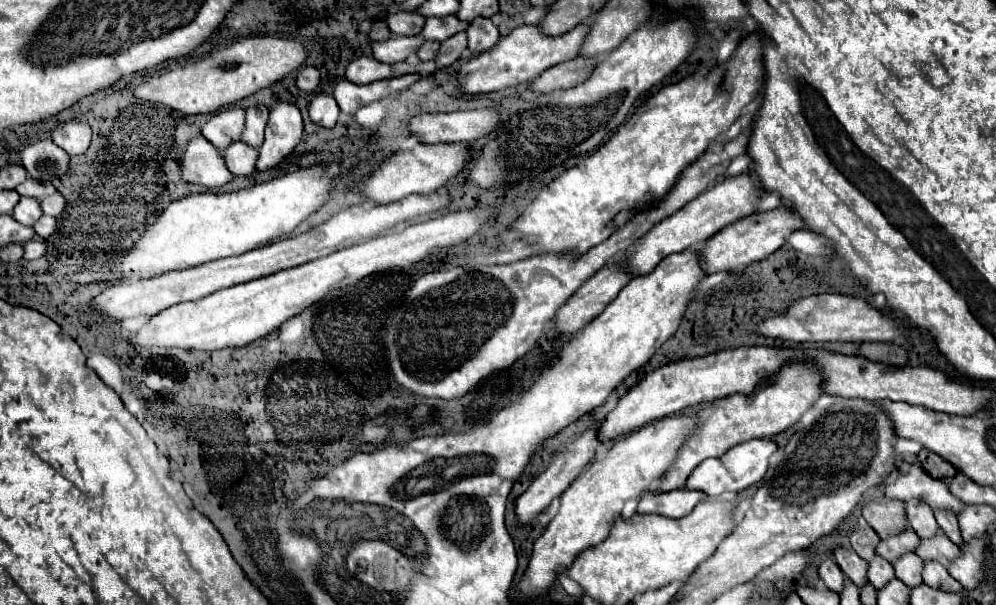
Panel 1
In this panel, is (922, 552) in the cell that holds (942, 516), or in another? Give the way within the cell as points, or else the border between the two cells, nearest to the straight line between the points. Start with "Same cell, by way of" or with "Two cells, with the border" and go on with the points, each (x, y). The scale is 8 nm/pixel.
Two cells, with the border (940, 531), (942, 531), (942, 533), (945, 533), (946, 537), (949, 538), (949, 540), (953, 542), (953, 544), (956, 544), (958, 547), (960, 547)

